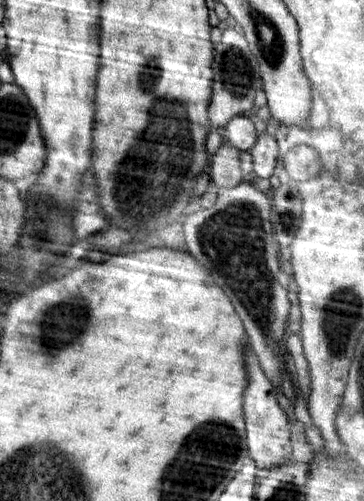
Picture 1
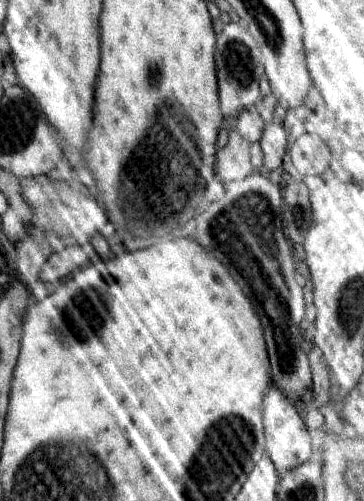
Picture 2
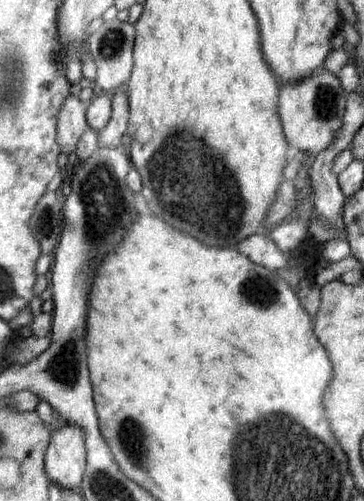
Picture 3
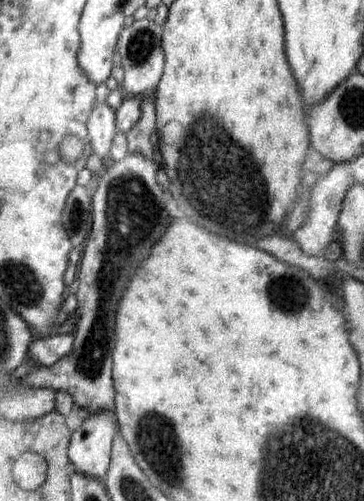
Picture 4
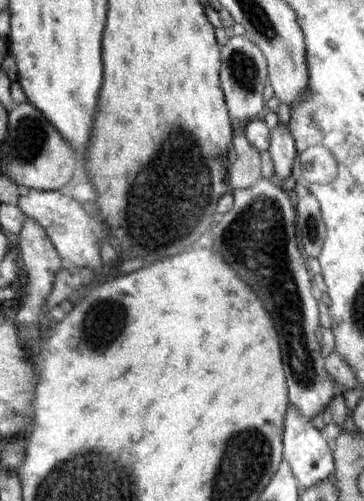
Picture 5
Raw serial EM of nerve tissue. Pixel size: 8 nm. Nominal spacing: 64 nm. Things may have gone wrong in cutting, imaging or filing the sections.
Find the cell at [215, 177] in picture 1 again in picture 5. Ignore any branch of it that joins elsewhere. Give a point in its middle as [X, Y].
[248, 168]

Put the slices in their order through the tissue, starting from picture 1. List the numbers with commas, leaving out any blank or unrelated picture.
1, 2, 5, 4, 3

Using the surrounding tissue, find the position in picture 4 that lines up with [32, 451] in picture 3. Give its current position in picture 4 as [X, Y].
[56, 450]

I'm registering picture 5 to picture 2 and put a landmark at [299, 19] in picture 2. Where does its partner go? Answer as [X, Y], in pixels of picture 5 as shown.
[303, 28]

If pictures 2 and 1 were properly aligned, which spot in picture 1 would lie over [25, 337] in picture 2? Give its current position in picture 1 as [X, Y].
[11, 335]

